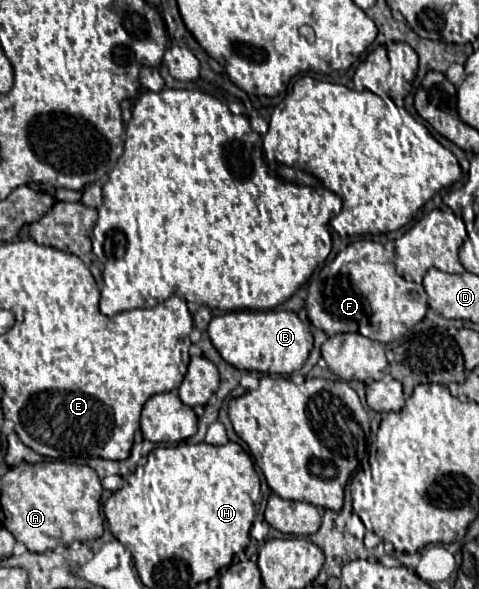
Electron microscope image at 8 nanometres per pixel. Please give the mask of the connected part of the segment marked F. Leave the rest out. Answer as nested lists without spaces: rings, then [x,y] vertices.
[[[358,240],[352,242],[346,250],[342,250],[332,264],[322,266],[322,270],[310,280],[308,284],[308,298],[306,298],[306,310],[310,322],[324,330],[328,336],[340,334],[340,332],[362,332],[370,340],[378,342],[394,342],[402,338],[414,324],[418,324],[426,312],[428,312],[428,296],[422,288],[422,284],[408,282],[394,270],[394,254],[388,252],[380,242],[372,240]]]

